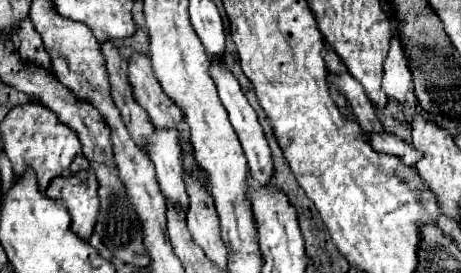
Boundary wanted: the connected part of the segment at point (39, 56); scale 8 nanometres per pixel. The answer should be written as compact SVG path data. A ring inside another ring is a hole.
M30 17L16 21L16 35L18 35L18 51L22 59L34 61L36 65L44 65L44 69L50 69L48 53L44 51L44 43L40 33L36 33L34 23Z

